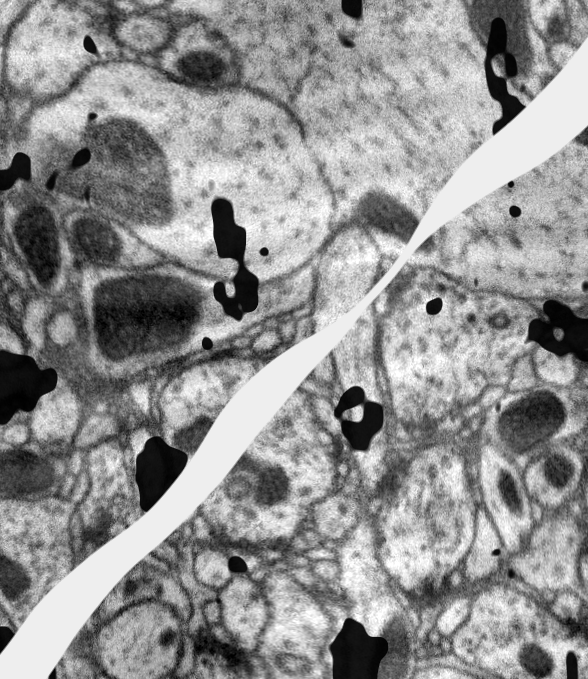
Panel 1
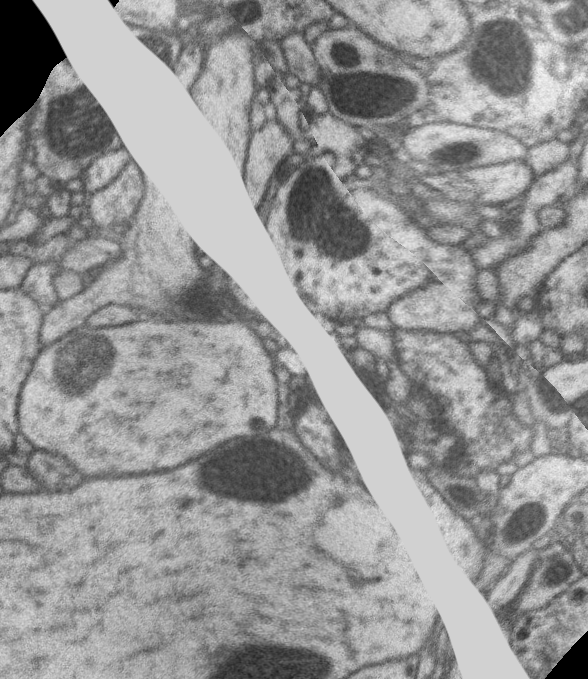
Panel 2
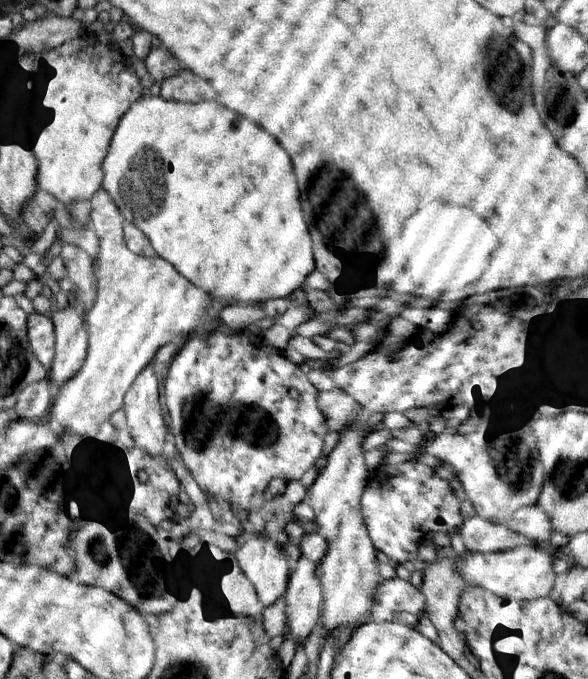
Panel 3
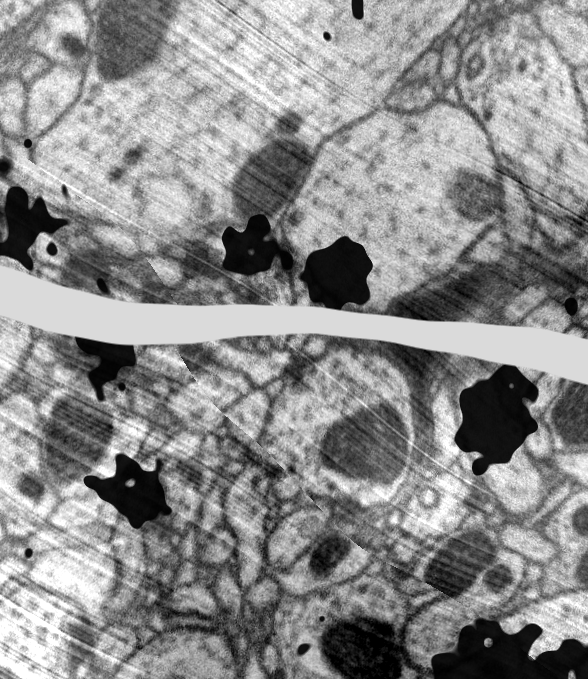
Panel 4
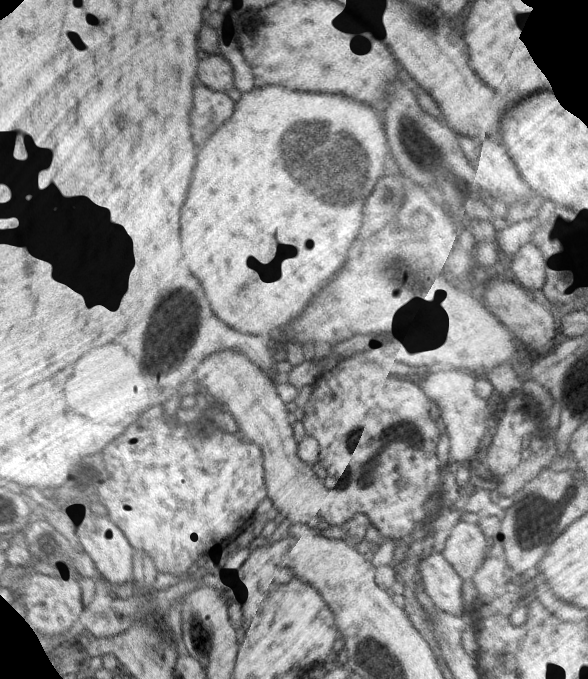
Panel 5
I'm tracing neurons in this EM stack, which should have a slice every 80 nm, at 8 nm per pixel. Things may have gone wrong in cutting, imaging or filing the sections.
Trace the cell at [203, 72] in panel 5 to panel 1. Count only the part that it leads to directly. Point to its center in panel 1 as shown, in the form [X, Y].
[143, 32]

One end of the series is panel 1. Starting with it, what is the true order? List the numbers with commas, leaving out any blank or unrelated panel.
1, 5, 3, 2, 4

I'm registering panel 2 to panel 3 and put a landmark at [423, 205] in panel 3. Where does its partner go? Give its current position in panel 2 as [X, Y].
[313, 540]

